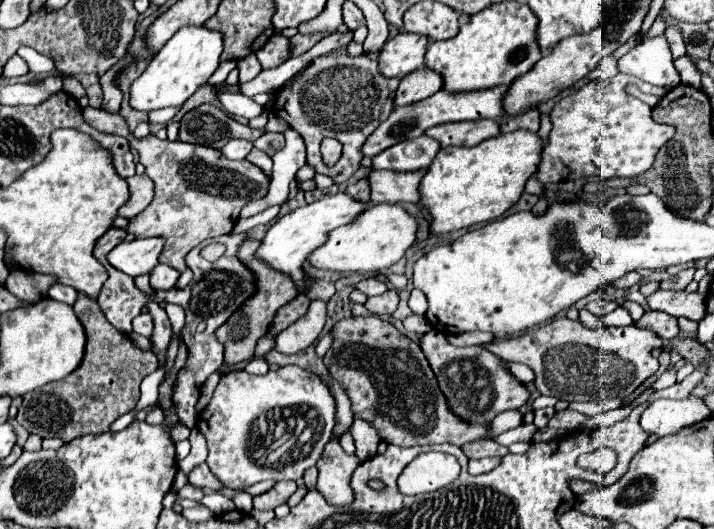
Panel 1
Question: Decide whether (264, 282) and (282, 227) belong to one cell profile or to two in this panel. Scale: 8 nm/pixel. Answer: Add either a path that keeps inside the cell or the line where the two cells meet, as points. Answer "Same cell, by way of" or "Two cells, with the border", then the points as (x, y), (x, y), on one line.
Two cells, with the border (260, 244), (255, 250), (255, 258), (259, 259), (260, 263), (264, 264), (264, 267), (280, 272), (280, 275), (289, 275), (296, 284), (299, 294)

